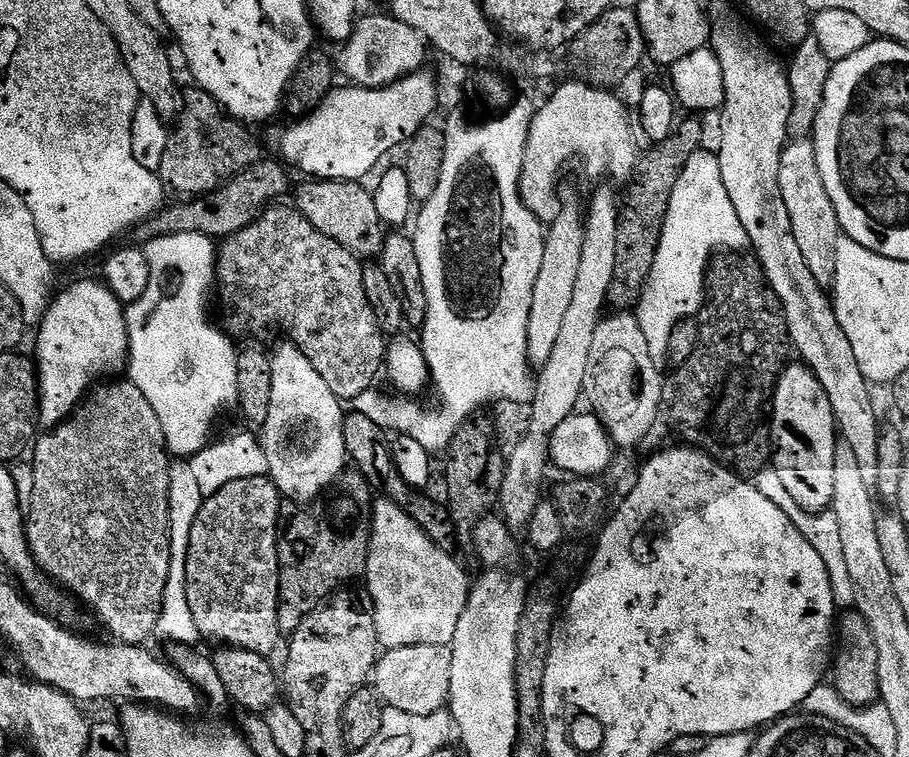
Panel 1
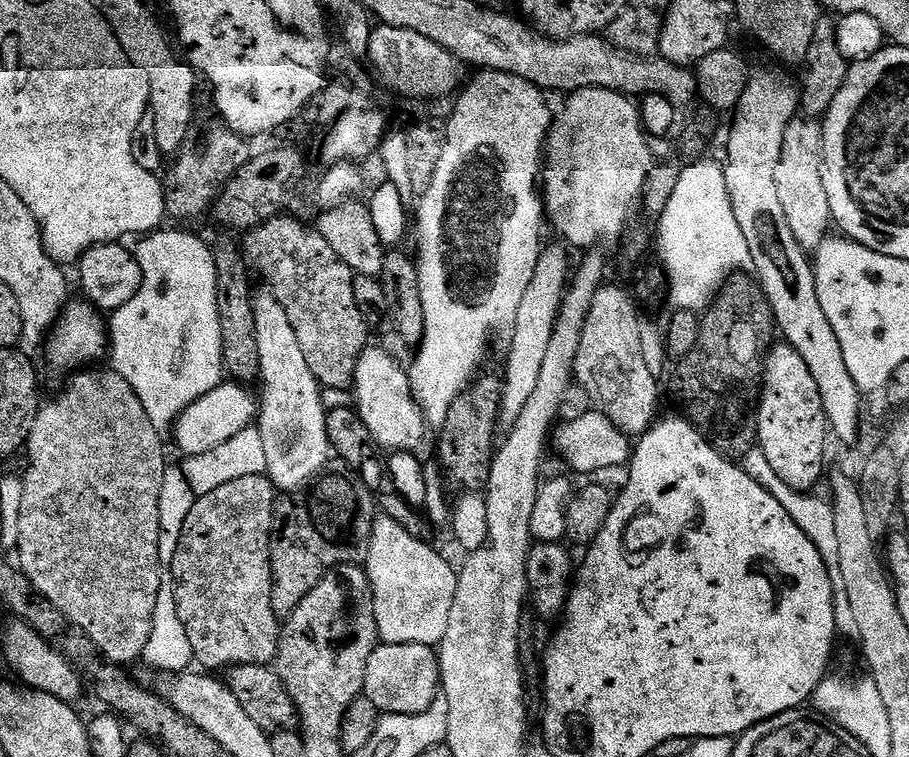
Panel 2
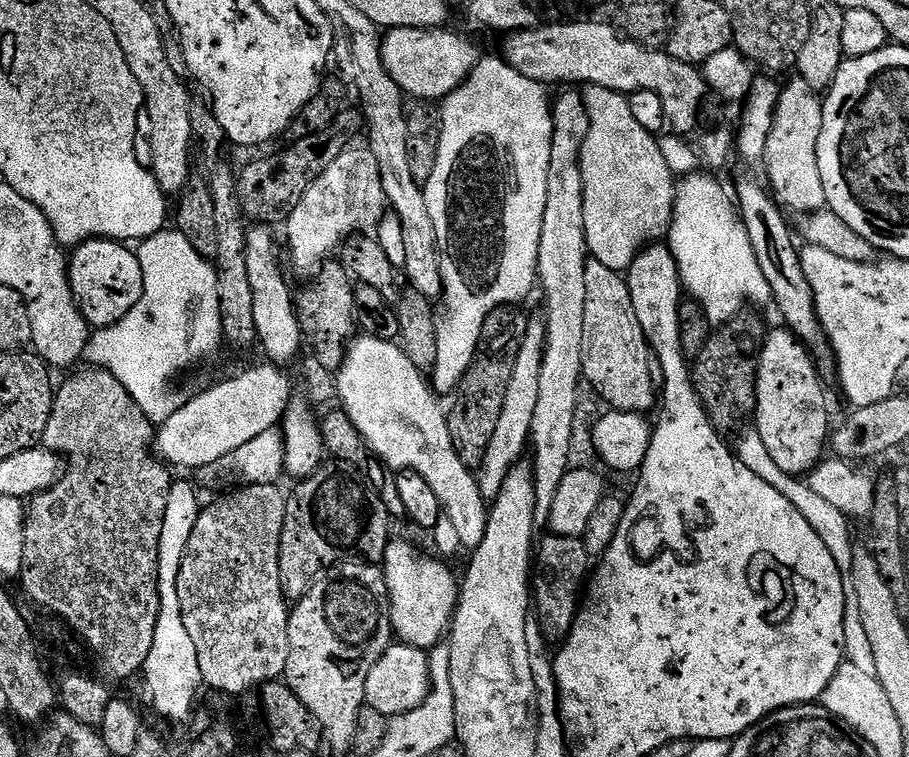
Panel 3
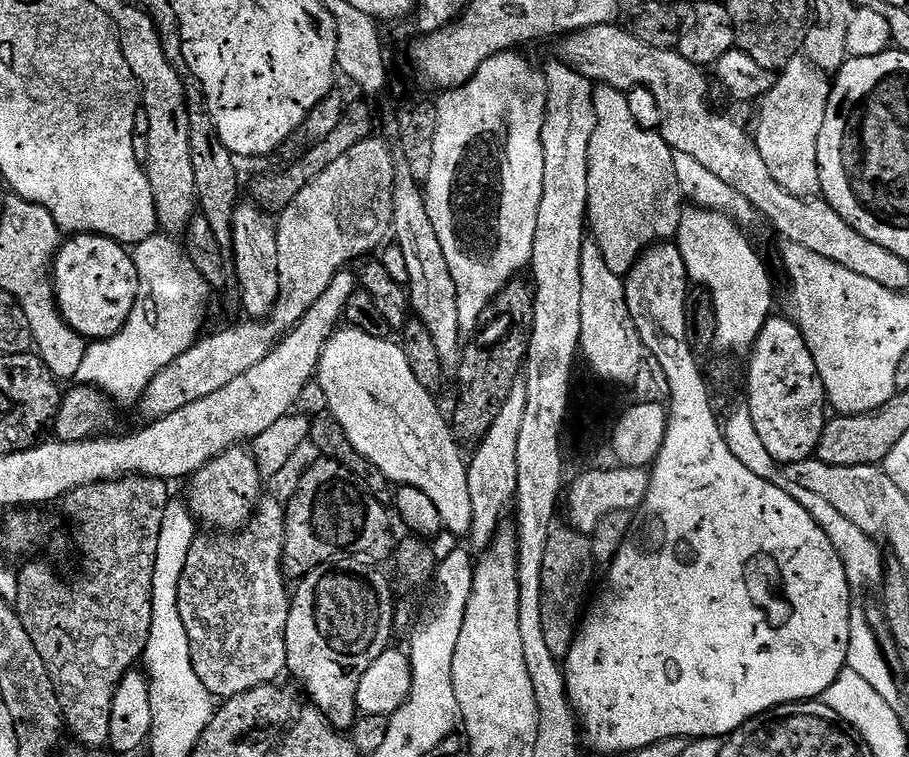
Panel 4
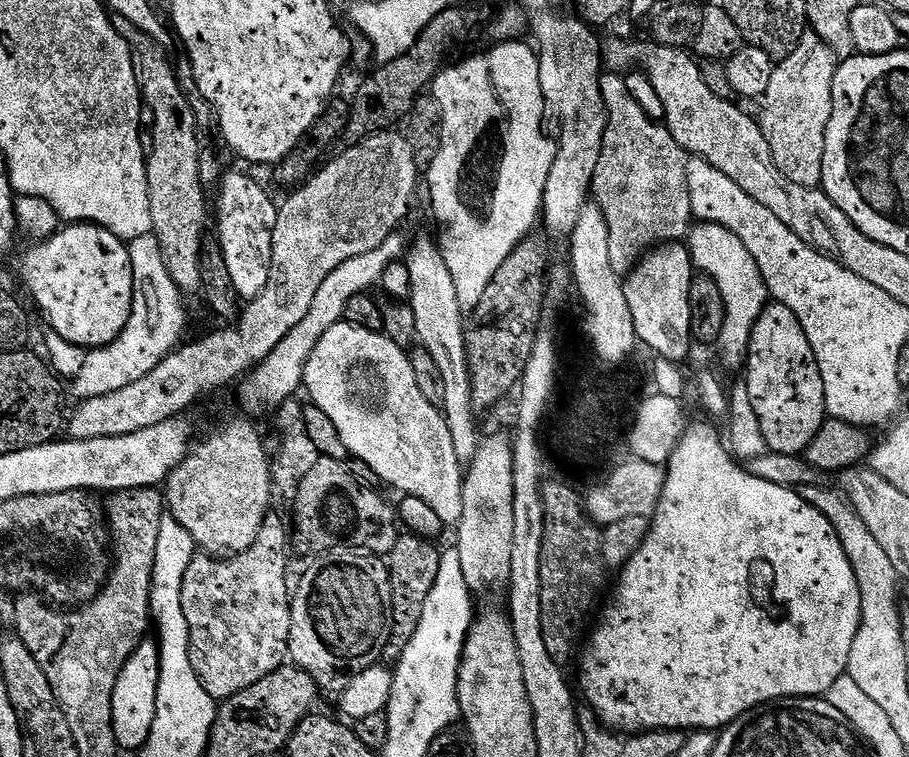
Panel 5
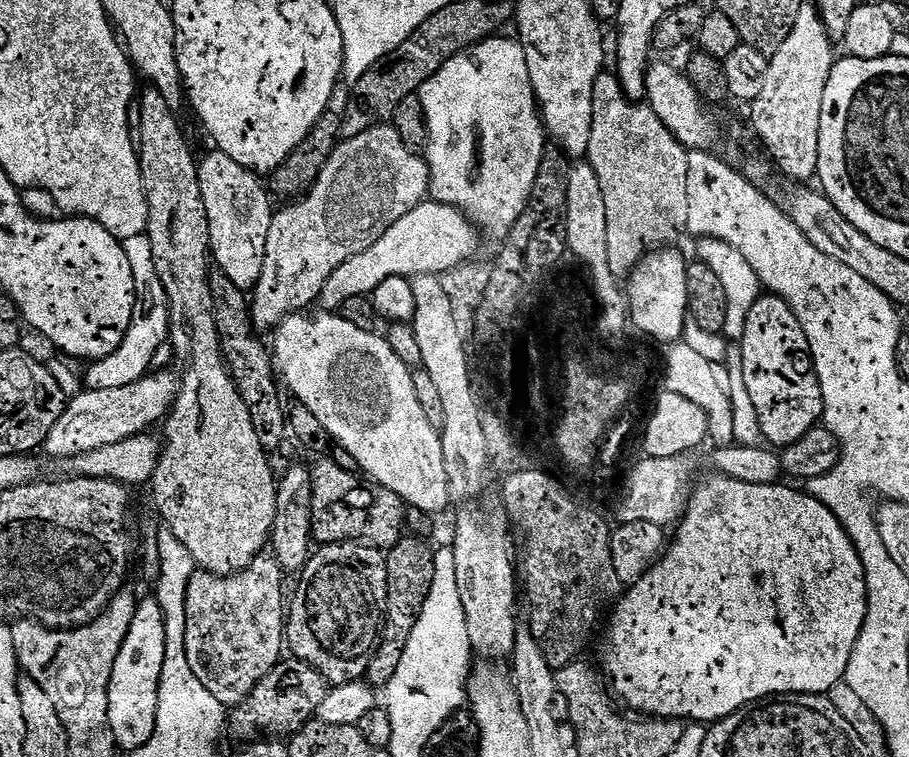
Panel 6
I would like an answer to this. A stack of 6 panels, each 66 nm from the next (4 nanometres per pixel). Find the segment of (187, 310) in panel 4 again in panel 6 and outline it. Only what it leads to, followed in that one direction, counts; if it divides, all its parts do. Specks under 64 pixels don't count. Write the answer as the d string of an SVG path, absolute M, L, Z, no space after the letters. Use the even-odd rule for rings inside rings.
M147 235L135 236L123 241L126 258L130 258L130 270L134 270L134 314L130 322L130 330L122 338L122 346L101 360L93 360L87 365L86 384L88 388L114 390L114 386L130 386L136 380L148 375L151 369L151 358L158 346L169 339L168 335L168 299L166 290L162 290L162 282L154 270L152 251Z

